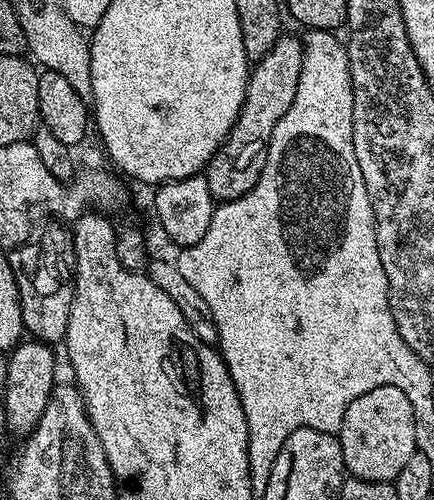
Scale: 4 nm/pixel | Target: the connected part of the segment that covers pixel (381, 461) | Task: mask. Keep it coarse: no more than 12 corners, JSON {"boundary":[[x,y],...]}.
{"boundary":[[368,389],[337,432],[346,471],[393,483],[417,451],[412,401]]}

